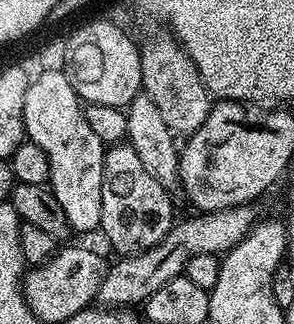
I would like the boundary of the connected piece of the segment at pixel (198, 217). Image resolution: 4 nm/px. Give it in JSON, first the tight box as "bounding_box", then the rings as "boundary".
{"bounding_box":[97,204,259,308],"boundary":[[[244,204],[238,208],[229,208],[225,212],[206,212],[192,214],[186,220],[178,219],[173,228],[149,251],[138,255],[122,255],[105,269],[103,286],[99,290],[97,300],[110,308],[133,308],[144,305],[145,301],[159,290],[159,286],[167,286],[171,278],[182,275],[185,264],[195,254],[224,254],[234,248],[237,243],[250,232],[259,219],[253,204]]]}

